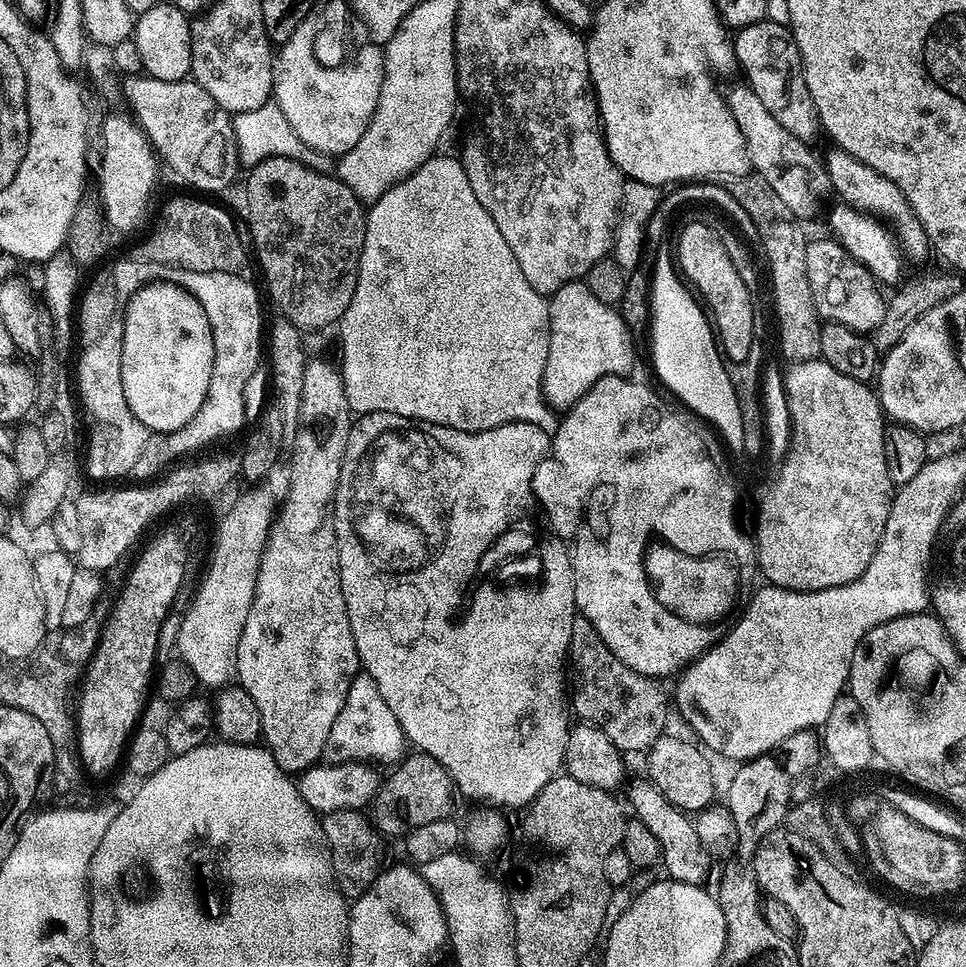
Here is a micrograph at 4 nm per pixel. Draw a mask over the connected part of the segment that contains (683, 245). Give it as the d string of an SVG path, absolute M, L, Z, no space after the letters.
M700 221L686 224L680 237L674 241L675 263L683 279L698 293L710 317L720 352L733 363L745 360L753 355L752 343L756 340L756 308L752 305L749 281L734 268L715 227Z

